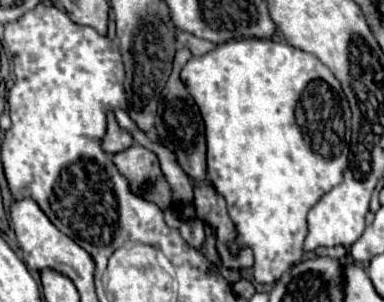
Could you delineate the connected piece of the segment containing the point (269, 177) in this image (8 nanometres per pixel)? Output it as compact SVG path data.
M244 38L244 40L230 40L220 46L216 46L212 52L188 60L188 64L182 68L182 82L186 84L188 92L196 100L204 126L206 126L206 146L208 146L208 180L216 188L218 194L224 196L228 204L228 214L236 228L236 240L232 242L232 250L238 252L242 248L250 248L254 252L254 278L260 284L274 284L280 280L282 274L286 274L304 254L304 238L308 234L306 226L306 214L308 210L322 198L324 192L330 192L336 184L342 182L342 172L348 166L348 154L350 154L350 108L346 102L346 96L340 88L340 82L334 78L334 74L312 54L306 54L298 48L292 48L286 42L276 40L262 40L262 38Z

